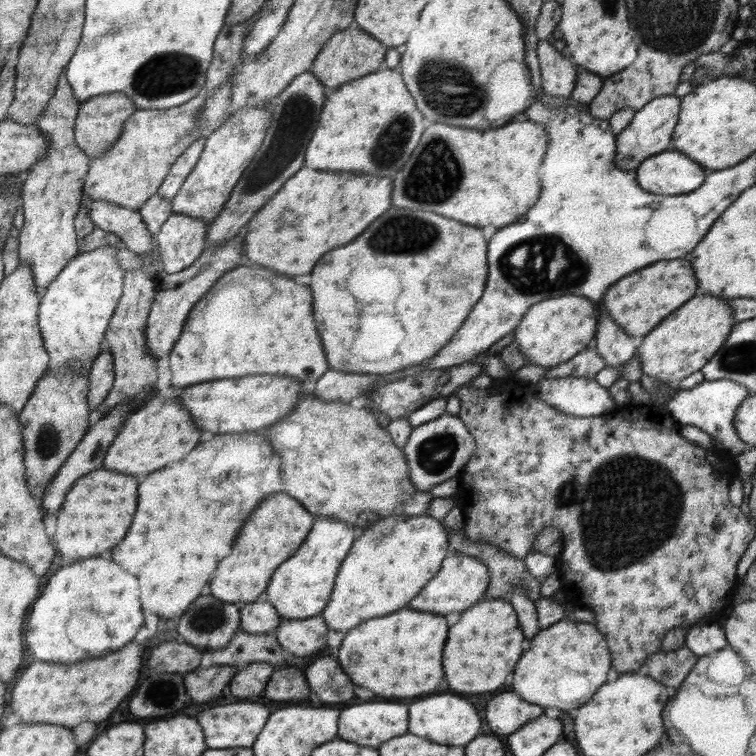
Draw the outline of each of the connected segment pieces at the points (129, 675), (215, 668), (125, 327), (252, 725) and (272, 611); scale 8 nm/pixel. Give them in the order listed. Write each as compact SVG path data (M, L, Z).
M131 642L131 644L127 644L127 648L113 652L101 660L99 658L87 660L85 666L81 662L75 666L75 664L43 664L43 662L35 660L12 686L12 695L9 697L11 708L13 708L13 713L23 718L21 722L29 722L29 724L43 722L43 724L63 724L65 728L75 728L85 720L103 722L137 688L139 676L141 676L141 666L143 666L143 646L137 642Z
M213 664L206 669L195 669L185 674L186 692L195 702L209 702L231 684L235 673L229 665Z
M143 268L127 271L122 299L106 332L105 343L113 354L116 378L107 400L96 409L103 415L114 410L119 404L123 405L131 399L142 400L146 398L146 394L154 392L157 382L157 358L151 356L150 346L147 345L147 323L157 294L157 278L149 278Z
M245 702L245 704L227 704L227 706L216 706L211 710L201 712L199 722L202 724L203 730L206 733L206 743L209 749L226 749L233 746L245 746L251 748L257 740L257 736L269 722L271 710L267 706L255 704L255 702Z
M257 600L241 607L242 629L251 634L276 632L283 621L278 609L269 600Z

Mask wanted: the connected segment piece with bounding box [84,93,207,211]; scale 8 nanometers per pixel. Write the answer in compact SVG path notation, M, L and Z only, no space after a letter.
M202 93L178 107L135 111L113 147L91 161L84 188L86 196L140 210L147 200L158 194L177 159L199 140L203 133L199 130L199 121L205 106L207 99Z

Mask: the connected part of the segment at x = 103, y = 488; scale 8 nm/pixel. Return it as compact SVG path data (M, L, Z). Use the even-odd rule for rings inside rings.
M107 468L89 472L75 482L57 516L59 530L55 534L55 548L71 560L111 558L103 554L111 552L127 536L137 512L137 502L139 492L135 478L111 472Z

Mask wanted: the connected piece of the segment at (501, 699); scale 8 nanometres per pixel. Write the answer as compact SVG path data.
M505 692L489 702L487 722L497 734L513 734L531 720L539 718L541 714L545 714L545 708L529 704L515 692Z

